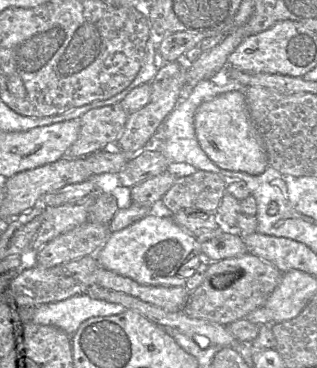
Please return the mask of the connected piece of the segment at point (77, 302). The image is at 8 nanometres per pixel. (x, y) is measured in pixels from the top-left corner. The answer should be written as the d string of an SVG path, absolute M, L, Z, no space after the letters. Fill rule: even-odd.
M82 293L63 301L37 306L33 322L58 327L72 337L86 320L93 317L118 315L126 309L121 304Z

